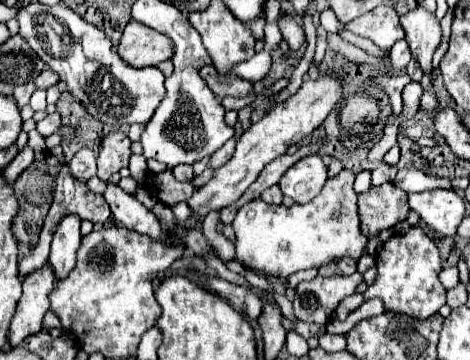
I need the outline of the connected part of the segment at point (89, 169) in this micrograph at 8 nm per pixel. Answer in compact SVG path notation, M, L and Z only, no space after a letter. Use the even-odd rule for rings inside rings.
M81 149L73 155L69 167L79 181L87 183L87 179L97 173L97 155L91 149Z

